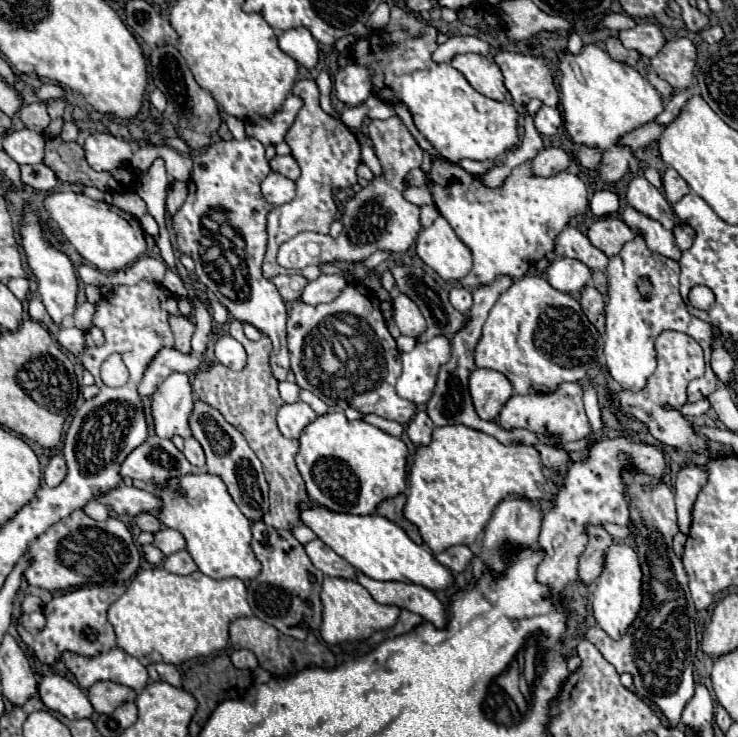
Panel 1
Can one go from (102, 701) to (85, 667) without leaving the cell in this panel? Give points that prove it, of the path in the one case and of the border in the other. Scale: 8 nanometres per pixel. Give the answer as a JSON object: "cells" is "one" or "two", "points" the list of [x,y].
{"cells":"two","points":[[85,691],[91,689],[96,682],[110,681],[122,686],[128,686],[136,694]]}

